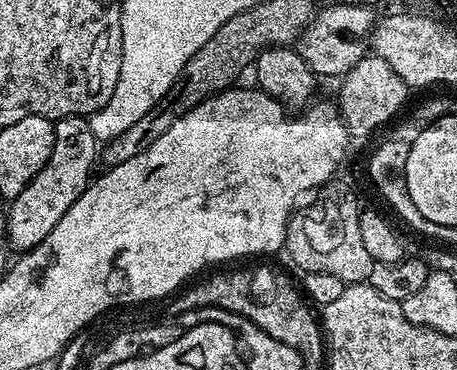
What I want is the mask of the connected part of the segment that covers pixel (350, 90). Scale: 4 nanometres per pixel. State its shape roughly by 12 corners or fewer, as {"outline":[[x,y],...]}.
{"outline":[[366,54],[340,77],[335,103],[353,138],[388,125],[403,78]]}

